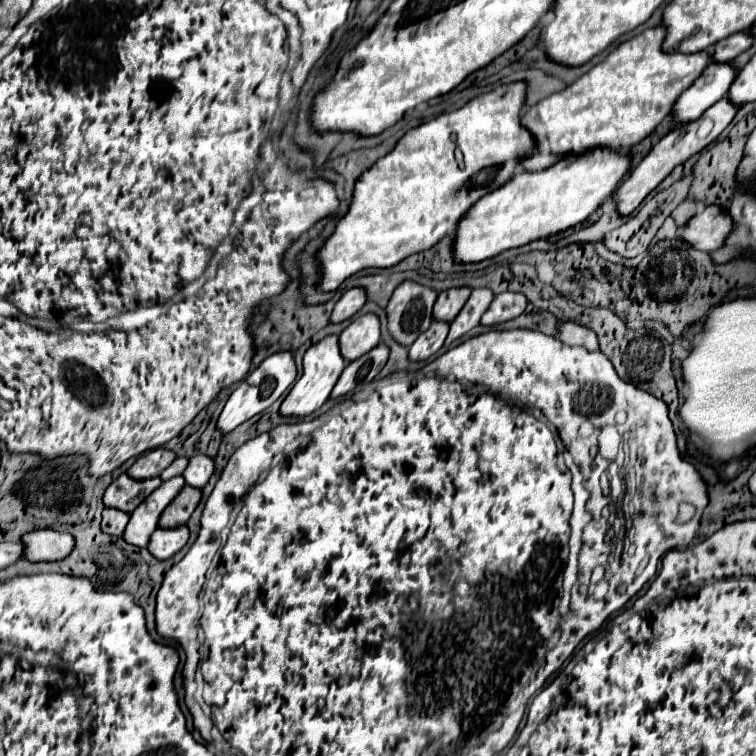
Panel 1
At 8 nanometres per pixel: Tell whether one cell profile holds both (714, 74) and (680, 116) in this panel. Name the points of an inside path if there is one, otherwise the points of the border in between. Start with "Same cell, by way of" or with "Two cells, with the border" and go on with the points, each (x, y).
Same cell, by way of (704, 98)

